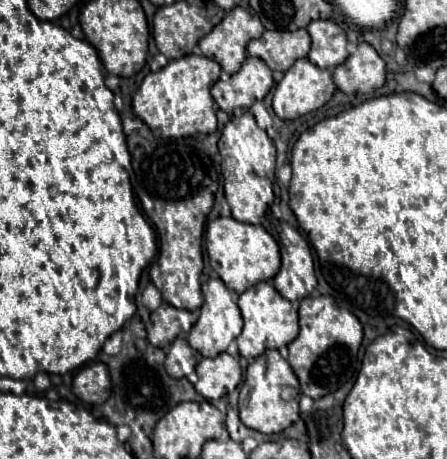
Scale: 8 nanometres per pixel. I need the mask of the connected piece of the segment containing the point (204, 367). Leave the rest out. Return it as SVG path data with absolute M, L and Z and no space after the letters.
M221 353L213 359L203 359L197 365L197 375L199 381L195 383L195 389L209 401L233 393L243 379L239 361L229 353Z

